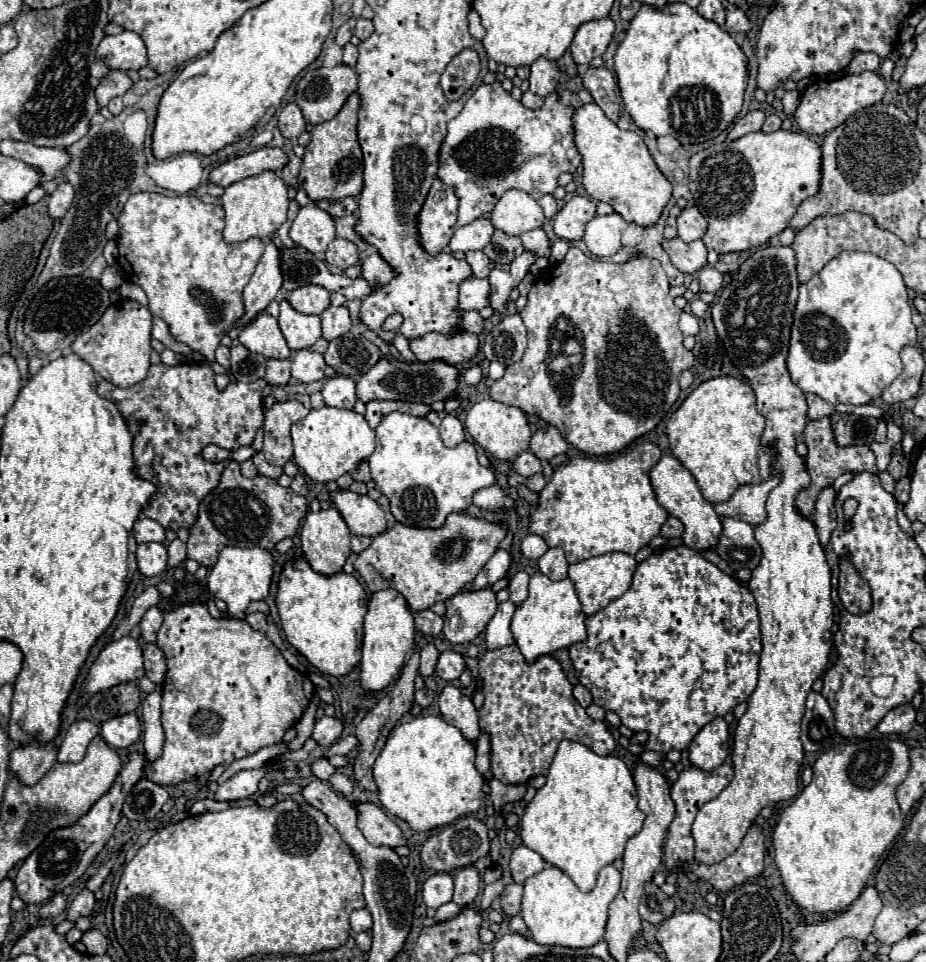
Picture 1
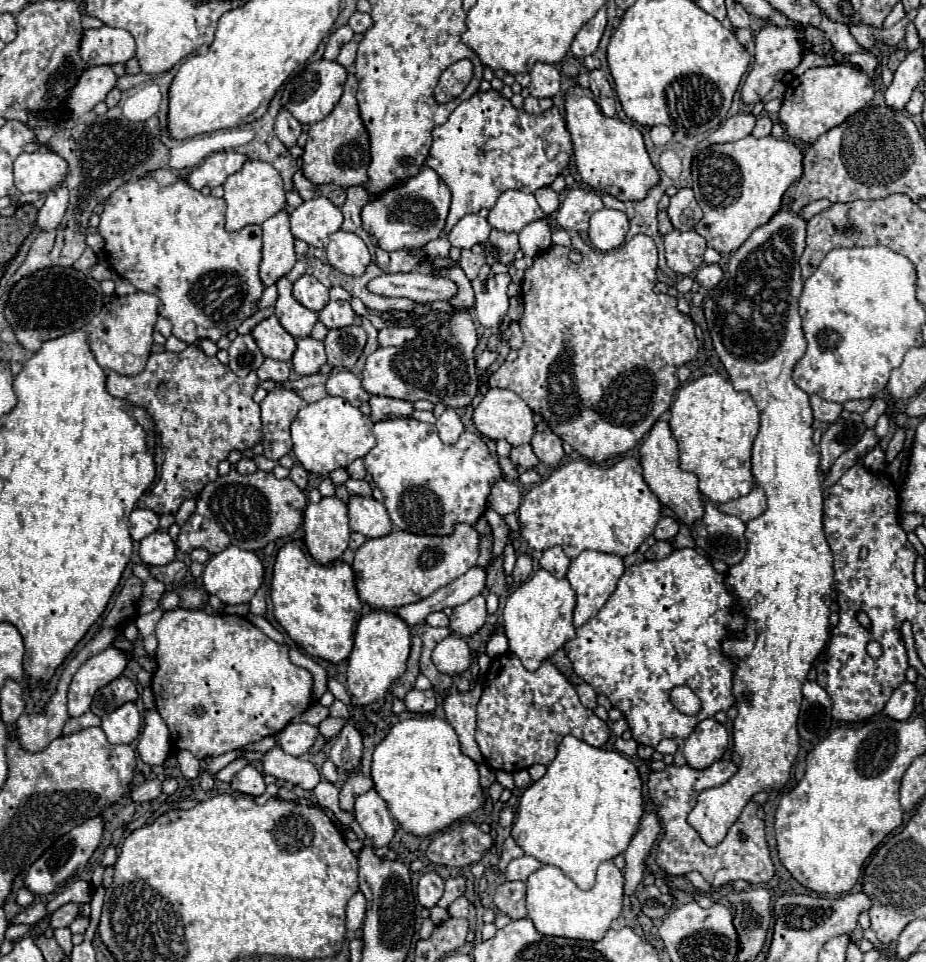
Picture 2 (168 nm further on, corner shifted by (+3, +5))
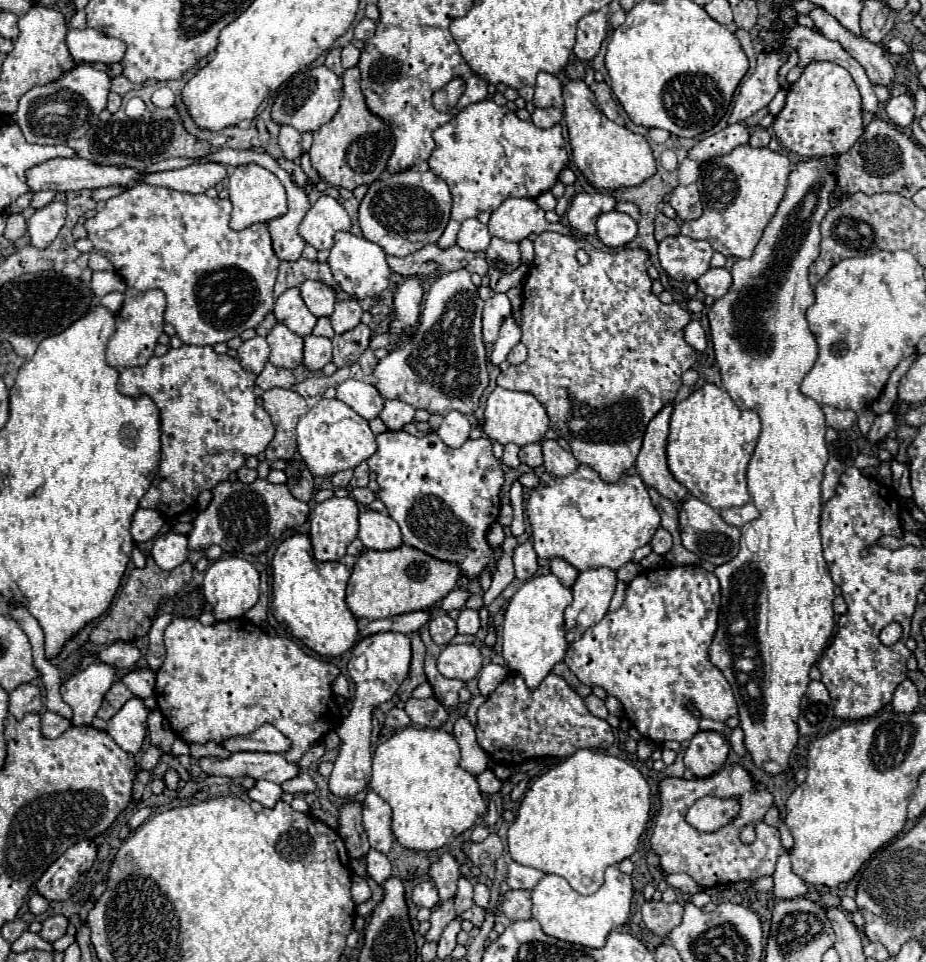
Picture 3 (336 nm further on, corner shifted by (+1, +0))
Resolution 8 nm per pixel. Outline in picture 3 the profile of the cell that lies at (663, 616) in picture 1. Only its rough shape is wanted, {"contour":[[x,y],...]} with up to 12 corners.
{"contour":[[647,569],[569,645],[641,737],[737,715],[709,659],[719,581]]}

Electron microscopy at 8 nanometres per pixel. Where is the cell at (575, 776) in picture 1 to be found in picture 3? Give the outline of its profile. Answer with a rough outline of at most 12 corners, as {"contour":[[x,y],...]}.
{"contour":[[577,749],[531,783],[513,861],[591,895],[637,851],[649,785]]}

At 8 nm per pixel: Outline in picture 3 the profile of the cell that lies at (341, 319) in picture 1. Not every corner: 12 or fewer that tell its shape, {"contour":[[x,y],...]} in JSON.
{"contour":[[355,299],[335,303],[331,319],[335,333],[359,325],[361,311]]}

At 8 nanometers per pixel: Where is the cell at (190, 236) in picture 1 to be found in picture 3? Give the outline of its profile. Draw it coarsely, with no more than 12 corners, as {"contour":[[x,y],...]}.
{"contour":[[141,183],[85,229],[185,345],[273,311],[267,223]]}

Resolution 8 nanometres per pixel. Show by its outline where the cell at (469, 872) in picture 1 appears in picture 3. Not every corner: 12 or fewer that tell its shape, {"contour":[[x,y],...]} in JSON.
{"contour":[[453,899],[441,901],[431,915],[427,941],[439,941],[443,927],[455,913]]}

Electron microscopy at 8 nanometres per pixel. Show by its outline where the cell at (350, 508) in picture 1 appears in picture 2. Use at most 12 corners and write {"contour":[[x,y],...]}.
{"contour":[[351,496],[353,532],[381,538],[393,530],[381,502]]}

